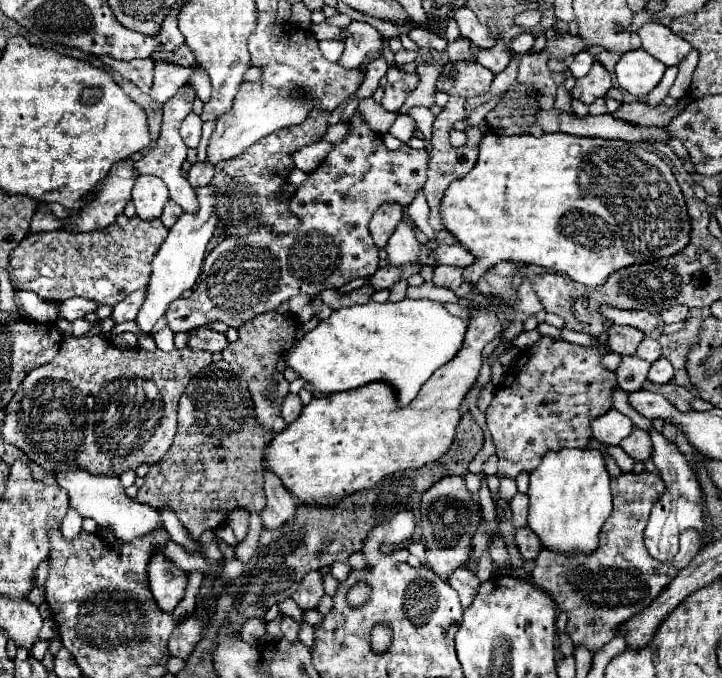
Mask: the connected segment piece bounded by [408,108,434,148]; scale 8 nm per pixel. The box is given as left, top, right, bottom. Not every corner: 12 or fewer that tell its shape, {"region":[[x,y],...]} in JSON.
{"region":[[412,108],[408,114],[424,134],[430,148],[434,114],[428,108]]}

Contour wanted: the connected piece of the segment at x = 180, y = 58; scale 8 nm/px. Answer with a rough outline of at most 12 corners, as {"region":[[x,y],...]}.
{"region":[[186,44],[172,52],[172,56],[154,56],[154,60],[192,66],[194,56]]}

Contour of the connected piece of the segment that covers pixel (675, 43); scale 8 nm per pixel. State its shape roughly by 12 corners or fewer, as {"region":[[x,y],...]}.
{"region":[[654,20],[642,24],[642,48],[666,66],[678,66],[690,42]]}

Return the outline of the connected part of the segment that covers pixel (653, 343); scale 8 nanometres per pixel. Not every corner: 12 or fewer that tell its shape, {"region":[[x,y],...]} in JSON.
{"region":[[646,336],[636,356],[654,362],[662,356],[658,340]]}

